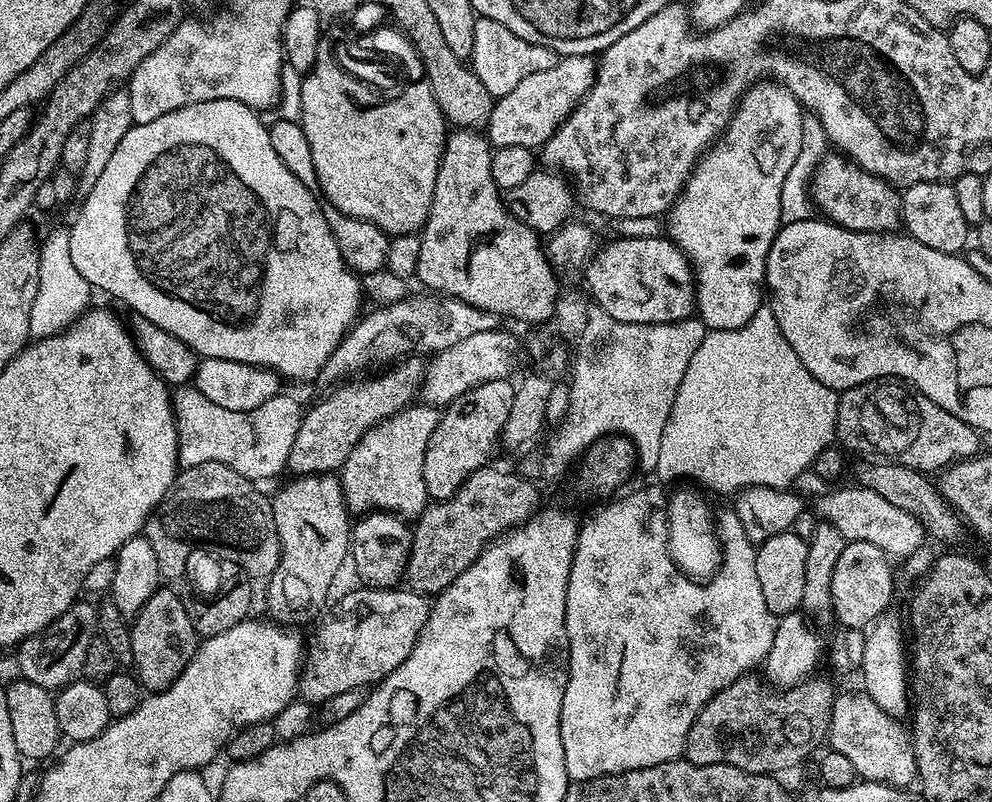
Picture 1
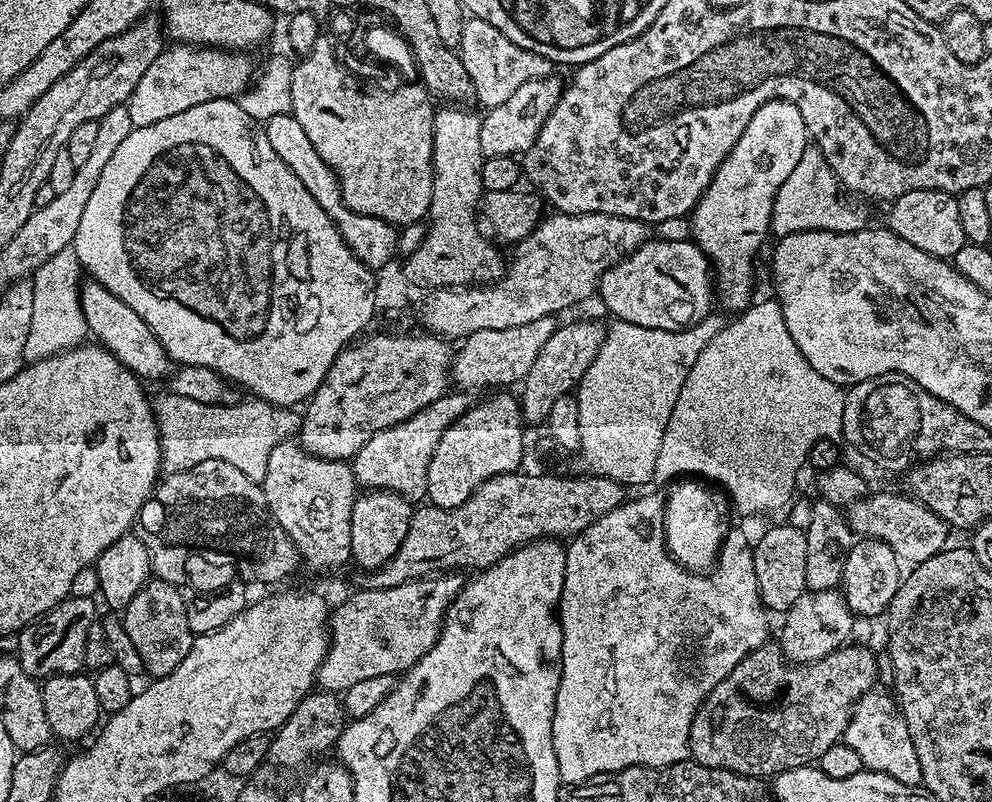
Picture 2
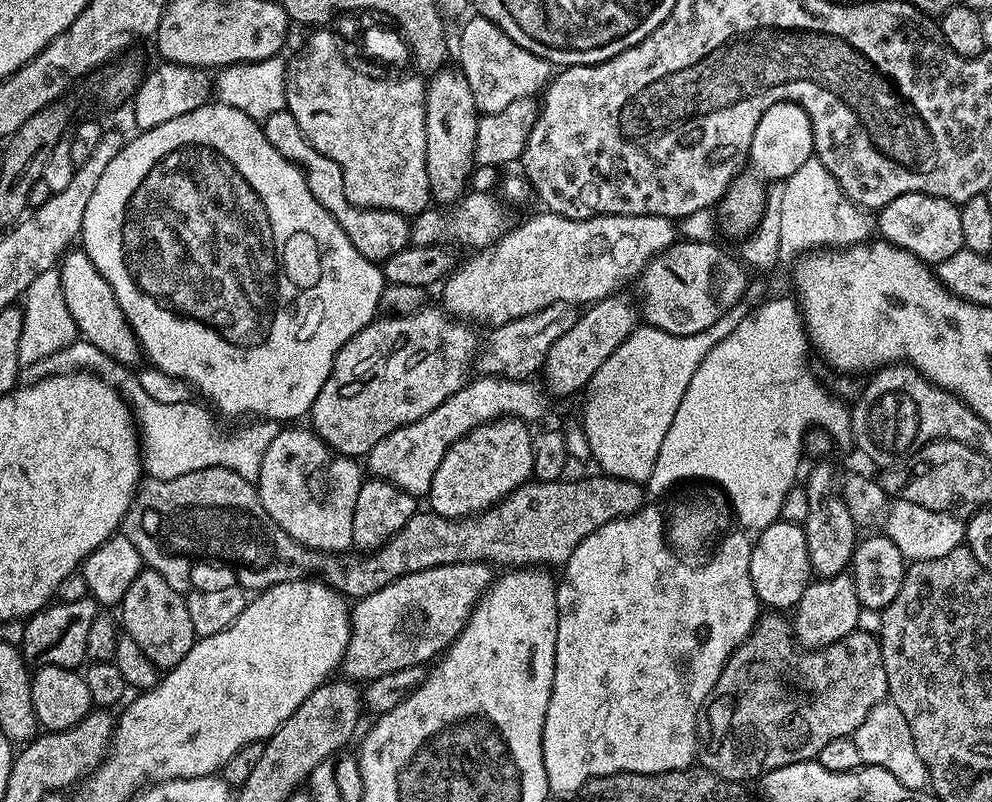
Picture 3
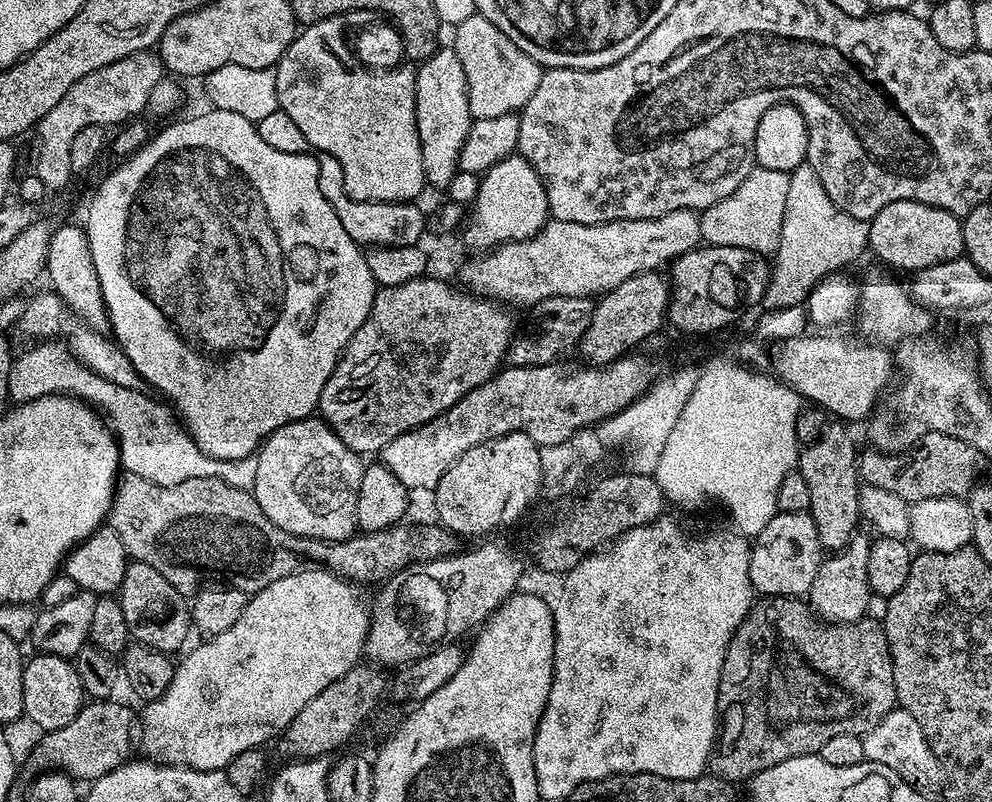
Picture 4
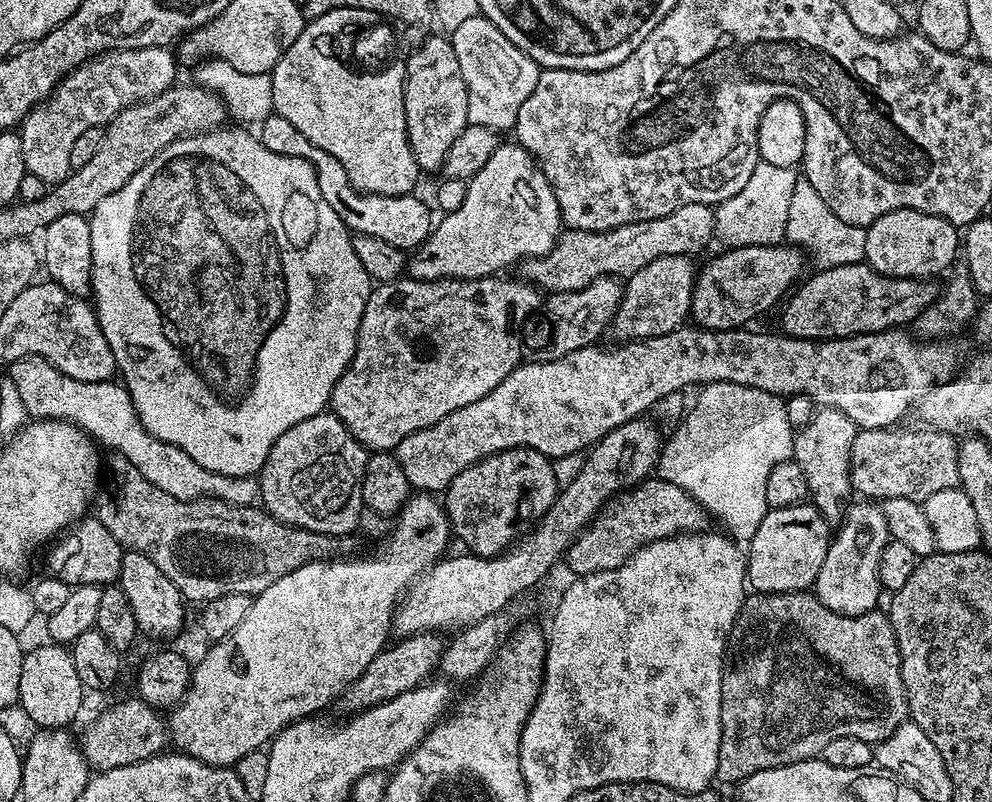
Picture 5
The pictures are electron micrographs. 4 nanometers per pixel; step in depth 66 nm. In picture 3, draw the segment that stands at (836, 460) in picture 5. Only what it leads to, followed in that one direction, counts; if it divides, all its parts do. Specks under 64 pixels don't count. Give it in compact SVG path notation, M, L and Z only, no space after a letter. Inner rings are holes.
M816 462L808 472L808 497L810 514L806 514L802 525L806 534L806 544L810 546L812 571L817 577L839 576L851 565L852 555L856 553L858 543L858 524L847 509L847 502L842 491L842 476L836 473L832 462Z

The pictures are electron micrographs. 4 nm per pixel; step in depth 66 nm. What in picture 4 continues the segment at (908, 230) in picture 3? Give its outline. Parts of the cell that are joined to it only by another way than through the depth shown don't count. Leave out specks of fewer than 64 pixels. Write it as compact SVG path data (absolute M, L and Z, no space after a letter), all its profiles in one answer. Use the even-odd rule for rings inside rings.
M890 202L870 221L868 248L882 263L915 274L964 255L960 222L961 217L950 214L950 210L926 202Z

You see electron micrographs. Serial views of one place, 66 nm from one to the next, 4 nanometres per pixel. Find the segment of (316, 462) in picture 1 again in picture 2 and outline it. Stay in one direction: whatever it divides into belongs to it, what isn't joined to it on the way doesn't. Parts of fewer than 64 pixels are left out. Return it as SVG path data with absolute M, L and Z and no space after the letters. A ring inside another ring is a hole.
M416 330L413 336L391 336L384 332L381 336L363 340L349 344L336 355L328 377L320 383L303 409L304 416L302 412L302 419L298 424L298 443L318 458L351 461L358 450L362 450L362 446L366 446L366 442L374 438L374 434L398 422L406 422L406 418L418 414L418 410L430 406L430 402L449 391L454 348L444 337Z

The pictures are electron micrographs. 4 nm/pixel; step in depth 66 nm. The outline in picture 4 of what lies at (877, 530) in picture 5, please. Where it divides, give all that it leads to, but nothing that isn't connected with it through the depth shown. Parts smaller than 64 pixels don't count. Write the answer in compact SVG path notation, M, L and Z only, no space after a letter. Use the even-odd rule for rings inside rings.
M857 534L842 551L831 553L821 563L818 574L814 574L814 582L806 597L807 603L819 619L829 624L849 624L855 620L865 619L869 615L868 599L873 599L874 596L868 589L866 578L871 545L872 540L869 537Z

